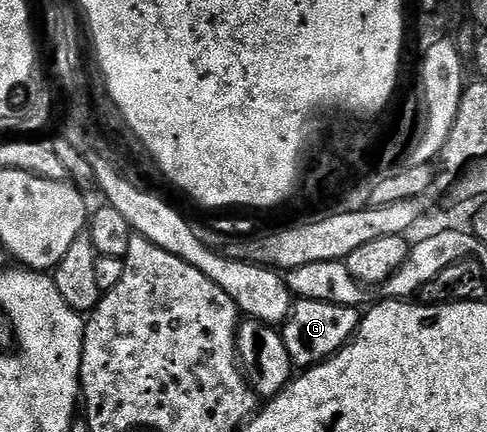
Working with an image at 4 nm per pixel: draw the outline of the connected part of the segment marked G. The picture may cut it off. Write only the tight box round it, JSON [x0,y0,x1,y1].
[279,299,362,370]

